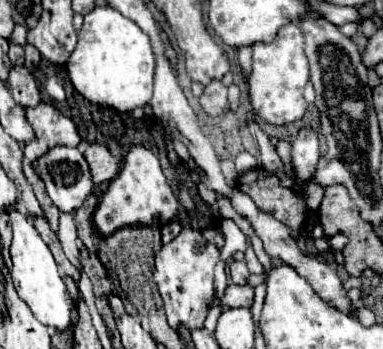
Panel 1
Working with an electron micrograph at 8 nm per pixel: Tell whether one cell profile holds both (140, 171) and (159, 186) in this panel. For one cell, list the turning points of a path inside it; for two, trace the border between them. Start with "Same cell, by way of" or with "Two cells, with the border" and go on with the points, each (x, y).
Same cell, by way of (159, 190)

